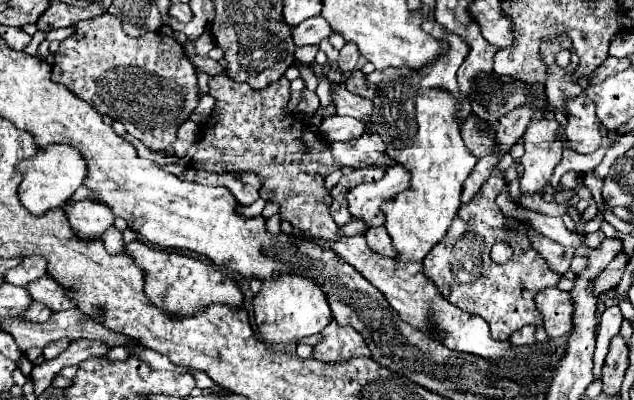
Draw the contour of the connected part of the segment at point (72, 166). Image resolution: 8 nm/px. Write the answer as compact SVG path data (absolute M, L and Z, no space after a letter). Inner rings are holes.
M51 144L49 148L39 148L35 156L23 160L17 172L23 176L19 184L19 200L31 214L41 216L51 208L59 208L75 194L87 176L87 162L77 148L67 144Z

